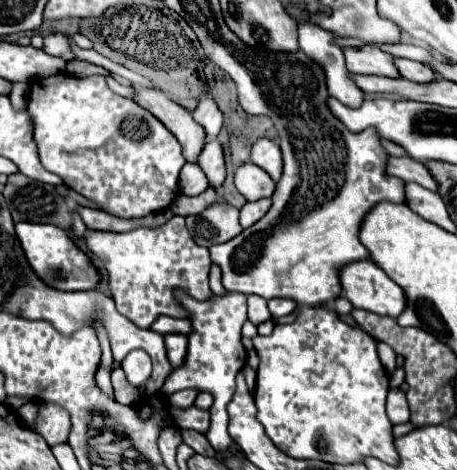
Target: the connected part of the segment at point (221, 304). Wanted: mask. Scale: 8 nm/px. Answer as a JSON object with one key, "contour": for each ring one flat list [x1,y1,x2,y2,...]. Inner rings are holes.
{"contour":[[176,291,178,301,190,311,190,321,194,327,194,333,188,337,188,355,186,363,178,369,172,371,172,375,166,379,162,393,170,397,172,393,180,389,198,389,198,391,208,391,214,395,214,405,210,409,212,415,212,425,210,431,206,433,210,445,216,451,226,451,232,443,226,427,228,427,228,413,226,405,234,395,236,389,236,373,246,365,246,349,240,343,240,329,244,325,246,317,246,295,242,293,226,293,226,297,212,297,208,301,196,301,190,299,186,293]]}

